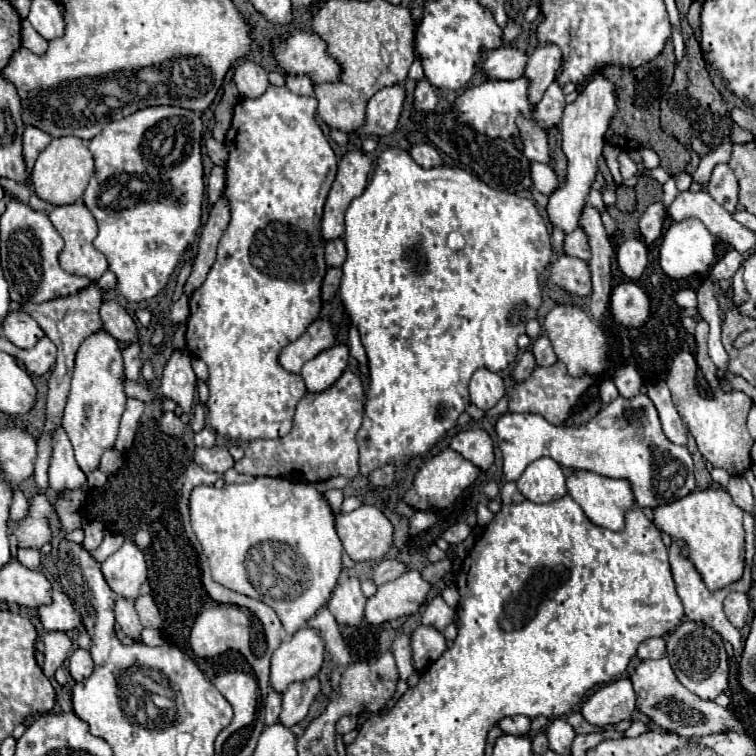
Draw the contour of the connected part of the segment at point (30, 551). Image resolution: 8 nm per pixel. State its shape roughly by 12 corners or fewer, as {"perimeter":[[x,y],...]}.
{"perimeter":[[20,548],[18,560],[36,570],[40,564],[40,550]]}

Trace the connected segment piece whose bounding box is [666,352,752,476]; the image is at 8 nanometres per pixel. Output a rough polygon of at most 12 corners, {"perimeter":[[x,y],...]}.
{"perimeter":[[690,352],[674,354],[672,400],[700,454],[732,476],[752,466],[740,390],[704,398]]}

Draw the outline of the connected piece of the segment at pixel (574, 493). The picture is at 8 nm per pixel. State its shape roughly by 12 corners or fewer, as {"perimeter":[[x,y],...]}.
{"perimeter":[[576,470],[568,494],[592,524],[624,528],[626,480]]}

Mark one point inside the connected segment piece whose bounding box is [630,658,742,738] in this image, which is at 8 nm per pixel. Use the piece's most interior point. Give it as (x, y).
(659, 695)

